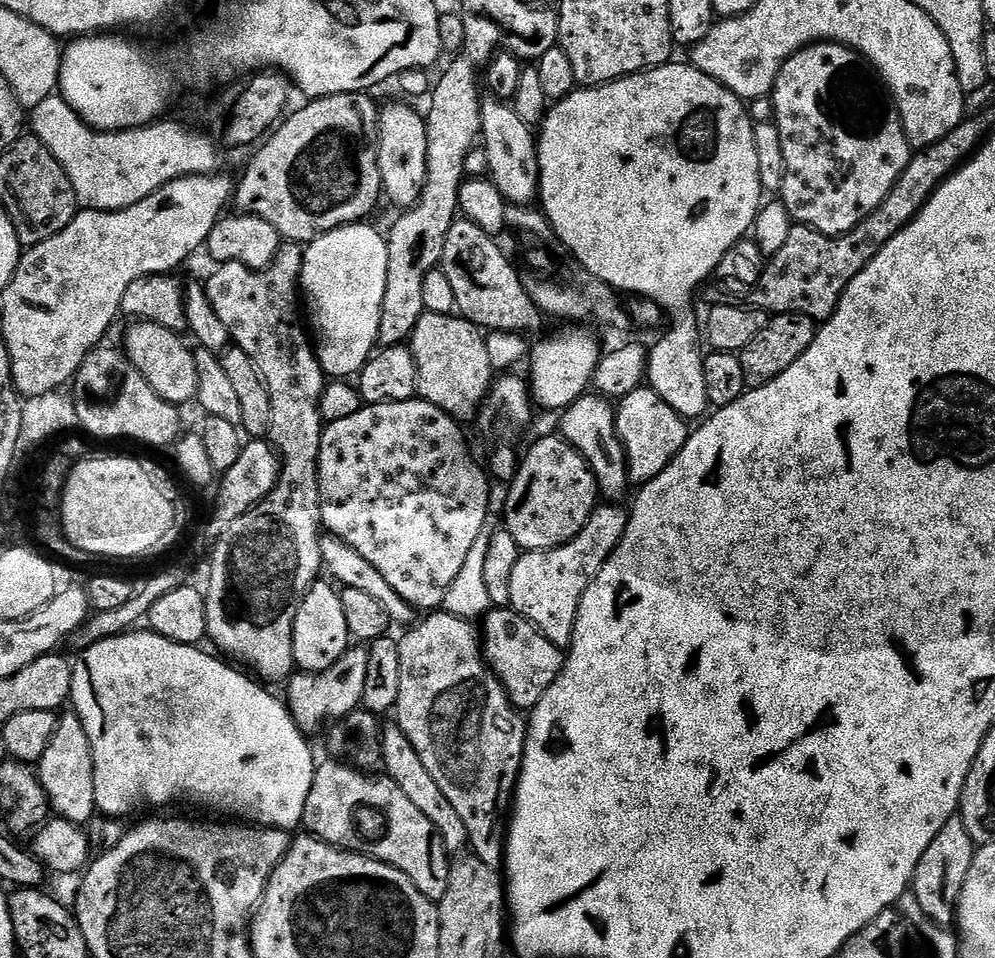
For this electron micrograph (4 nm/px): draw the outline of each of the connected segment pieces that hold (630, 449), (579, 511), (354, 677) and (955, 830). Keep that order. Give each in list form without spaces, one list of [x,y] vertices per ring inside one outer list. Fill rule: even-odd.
[[[647,386],[634,389],[615,405],[616,429],[628,463],[628,479],[633,485],[650,483],[686,446],[690,435],[689,421],[673,410],[660,395]]]
[[[556,434],[542,437],[525,456],[523,453],[507,488],[503,527],[514,534],[521,550],[556,548],[570,542],[598,507],[596,479],[586,458]]]
[[[350,646],[346,654],[342,654],[342,658],[338,658],[338,662],[334,662],[334,666],[326,670],[317,673],[297,671],[289,676],[286,681],[288,713],[301,732],[313,734],[312,732],[318,731],[320,727],[323,729],[357,711],[363,705],[366,694],[366,670],[370,670],[368,648]]]
[[[959,815],[951,816],[946,826],[938,830],[938,838],[934,838],[930,846],[926,846],[926,854],[922,854],[914,870],[910,890],[918,898],[918,906],[922,906],[922,910],[935,924],[948,926],[956,920],[956,905],[966,882],[966,874],[970,874],[977,847],[970,838],[970,830],[966,830]]]

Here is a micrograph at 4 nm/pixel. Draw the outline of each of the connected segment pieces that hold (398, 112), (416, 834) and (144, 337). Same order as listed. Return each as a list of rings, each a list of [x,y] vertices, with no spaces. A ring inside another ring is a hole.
[[[388,104],[379,109],[380,143],[376,145],[378,170],[382,192],[397,204],[397,209],[407,210],[420,201],[422,186],[426,182],[426,150],[428,129],[425,117],[408,104]]]
[[[328,758],[317,767],[312,779],[302,824],[311,835],[335,848],[357,852],[402,870],[433,902],[439,902],[442,894],[446,894],[450,856],[444,850],[442,838],[436,833],[434,822],[386,774],[369,774],[347,762]]]
[[[144,321],[129,323],[128,333],[124,336],[123,351],[129,362],[150,382],[152,389],[166,402],[183,406],[192,404],[198,390],[198,366],[192,357],[193,349],[187,348],[180,339],[181,333],[171,332],[157,324]]]

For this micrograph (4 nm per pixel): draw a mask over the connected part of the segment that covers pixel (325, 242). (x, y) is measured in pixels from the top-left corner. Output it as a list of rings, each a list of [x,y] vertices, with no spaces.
[[[361,222],[335,228],[304,248],[300,275],[302,300],[314,333],[316,357],[328,378],[355,377],[378,348],[388,242],[382,232],[370,225]]]

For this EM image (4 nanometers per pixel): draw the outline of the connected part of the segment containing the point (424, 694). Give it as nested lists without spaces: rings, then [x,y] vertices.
[[[443,610],[433,611],[425,616],[428,617],[424,621],[421,619],[419,622],[413,623],[405,631],[409,632],[404,637],[399,637],[398,640],[398,662],[402,666],[402,679],[398,685],[398,702],[394,709],[394,720],[406,734],[406,738],[410,738],[414,750],[418,750],[418,758],[422,758],[422,763],[425,764],[426,770],[430,770],[430,775],[434,777],[434,782],[438,782],[442,794],[446,794],[447,800],[450,801],[450,806],[454,806],[454,810],[458,810],[458,815],[462,817],[462,822],[466,822],[471,855],[476,856],[482,862],[486,862],[486,866],[499,869],[504,862],[504,846],[506,843],[502,824],[500,828],[500,816],[507,817],[514,803],[516,784],[520,780],[520,767],[524,761],[524,747],[528,737],[528,722],[525,713],[512,705],[506,690],[502,686],[502,682],[492,673],[492,669],[488,667],[482,651],[481,637],[478,635],[477,629],[476,632],[472,629],[475,628],[473,621],[460,620],[458,617],[451,616],[449,612]]]

